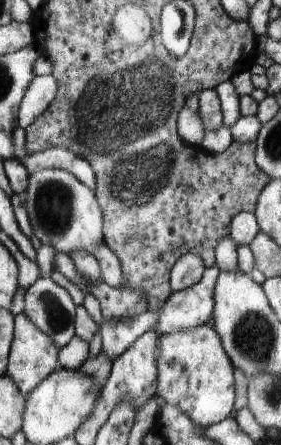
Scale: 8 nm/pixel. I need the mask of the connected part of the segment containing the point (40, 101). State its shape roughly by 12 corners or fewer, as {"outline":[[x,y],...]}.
{"outline":[[34,76],[17,112],[29,127],[53,101],[56,79]]}

